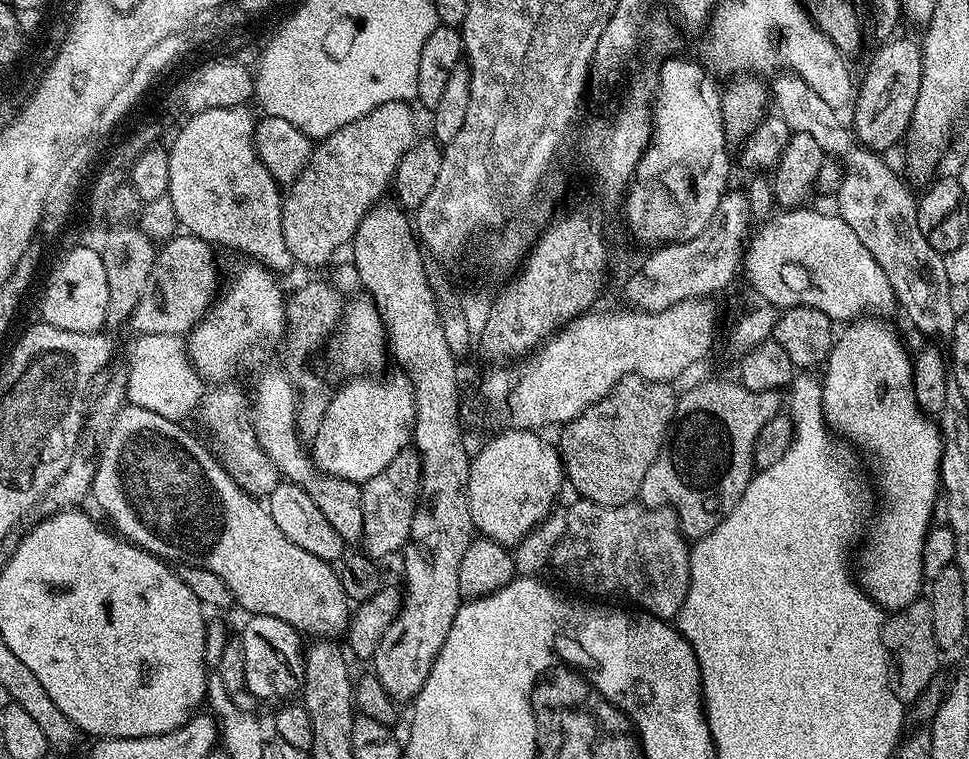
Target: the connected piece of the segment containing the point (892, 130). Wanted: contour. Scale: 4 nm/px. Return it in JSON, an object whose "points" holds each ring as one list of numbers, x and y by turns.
{"points":[[892,38,885,43,881,43,873,54,872,61,868,64,868,69,864,72,864,77,859,77,858,87,854,92,854,103,852,108,852,120,850,127,856,133,856,139,866,148,871,148,873,152,881,154,887,153,887,148,892,148,896,143,903,141,908,134,908,127,914,114,914,102,918,102,918,86,922,86,922,58,920,49,921,41,898,40]]}

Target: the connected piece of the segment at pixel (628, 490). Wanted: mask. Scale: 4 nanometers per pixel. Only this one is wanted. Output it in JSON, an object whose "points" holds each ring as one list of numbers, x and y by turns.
{"points":[[638,374,623,376,602,399,559,429,560,461,564,464,567,483,570,488,572,484,577,497,598,502,607,508,633,503,639,497,642,478,646,478,646,470,650,470,654,458,658,458,664,439,668,437,668,427,672,425,678,399,677,389,672,388,675,387,671,383,647,380]]}

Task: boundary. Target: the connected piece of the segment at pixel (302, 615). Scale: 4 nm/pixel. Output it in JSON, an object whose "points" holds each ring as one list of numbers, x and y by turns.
{"points":[[128,404,120,409,120,413,116,415,114,422,106,429,105,436,108,437,102,440,99,445,96,473,94,474,94,482,90,493,91,499,93,501,96,499,97,506,112,519,113,526,111,525,111,527,129,544,136,544,140,548,145,548,147,552,153,552,155,556,160,557,165,562,180,560,179,562,184,564,201,564,206,570,214,570,214,574,218,574,218,578,222,578,222,582,226,582,226,586,232,591,233,601,245,608,245,613,254,616,282,618,282,622,286,622,301,634,309,632,309,637,312,638,343,637,348,630,350,601,347,594,342,590,339,571,329,561,314,558,314,554,309,554,307,550,302,550,302,546,297,546,295,542,290,542,290,538,286,538,286,534,282,534,282,530,278,530,278,526,274,526,274,518,270,518,267,507,261,501,259,504,251,496,253,495,251,491,241,488,236,483,236,478,226,471,217,457,211,451,208,453,209,445,207,443,204,445,202,441,195,440,183,428,184,426,183,423,164,418,160,414,154,414,153,411,143,409,142,406]]}

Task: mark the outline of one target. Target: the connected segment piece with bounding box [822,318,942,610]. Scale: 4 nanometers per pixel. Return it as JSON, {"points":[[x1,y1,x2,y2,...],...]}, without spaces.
{"points":[[861,318,853,320,847,325,848,328,844,333,837,335,832,341,832,349,828,355,826,363,823,365,822,373,822,406,824,407,824,420,833,433,839,434,853,449,859,450,865,457,872,459,872,468,876,471,876,484,880,487,880,496,878,492,878,511,871,521,870,527,866,532,866,542,868,545,864,549,861,547,860,552,860,572,858,568,858,583,863,588,864,593,868,595,875,604,879,604,885,610,899,610,905,608,910,602,914,602,921,595,920,583,926,580,922,570,922,550,928,537,928,529,933,527,932,511,937,511,938,497,941,495,940,490,940,454,942,446,940,445,940,429,935,419,929,418,925,413,920,411,916,405,916,395,912,385,912,369,914,367,913,357,908,356,904,349,904,344,900,341,900,336,894,329,888,325,889,321,884,318]]}

